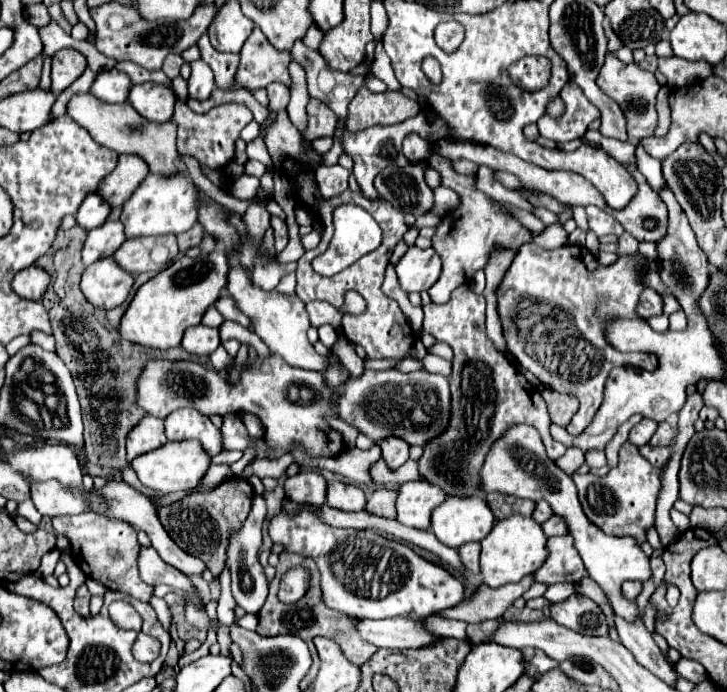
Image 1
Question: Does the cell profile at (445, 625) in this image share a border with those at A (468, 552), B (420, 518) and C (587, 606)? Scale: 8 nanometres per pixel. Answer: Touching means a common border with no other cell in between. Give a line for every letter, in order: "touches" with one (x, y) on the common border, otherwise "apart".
A: apart
B: apart
C: apart

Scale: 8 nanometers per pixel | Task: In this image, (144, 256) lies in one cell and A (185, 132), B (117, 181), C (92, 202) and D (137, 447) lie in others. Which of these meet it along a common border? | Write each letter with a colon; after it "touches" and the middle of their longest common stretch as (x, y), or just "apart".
A: apart
B: apart
C: apart
D: apart

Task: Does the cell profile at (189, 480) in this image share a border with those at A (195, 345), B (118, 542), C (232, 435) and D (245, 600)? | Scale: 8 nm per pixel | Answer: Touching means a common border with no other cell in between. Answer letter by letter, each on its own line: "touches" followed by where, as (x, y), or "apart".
A: apart
B: apart
C: apart
D: apart

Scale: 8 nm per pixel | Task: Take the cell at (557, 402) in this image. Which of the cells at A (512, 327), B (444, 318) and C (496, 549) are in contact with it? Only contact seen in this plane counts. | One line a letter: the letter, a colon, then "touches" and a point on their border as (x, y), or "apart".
A: touches (577, 406)
B: touches (546, 406)
C: apart

